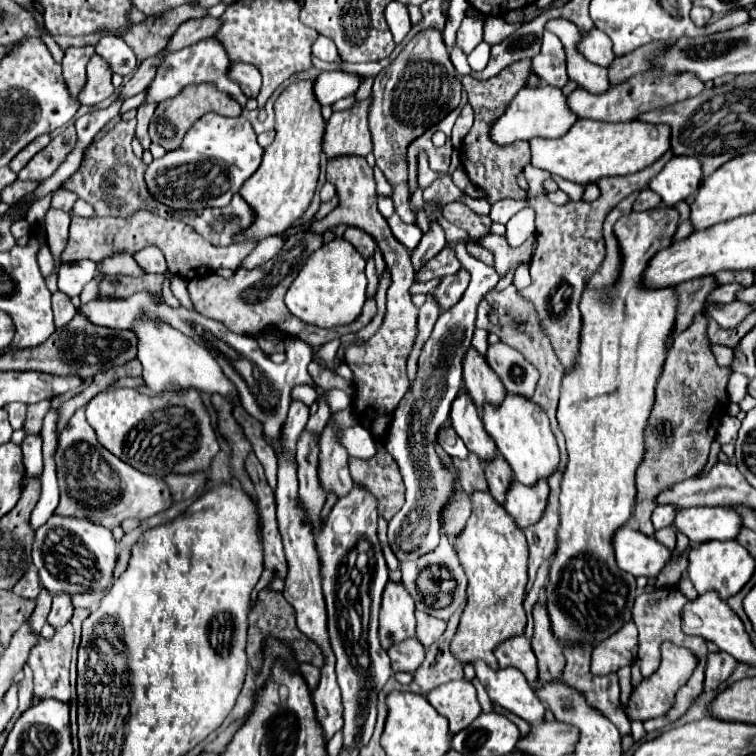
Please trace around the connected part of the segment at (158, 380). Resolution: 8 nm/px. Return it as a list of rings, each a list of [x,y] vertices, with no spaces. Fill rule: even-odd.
[[[140,321],[134,323],[134,333],[138,335],[138,359],[144,367],[144,383],[152,391],[164,391],[164,389],[198,389],[208,395],[222,395],[230,403],[238,403],[238,391],[236,385],[222,373],[220,365],[212,355],[188,339],[184,333],[172,329],[166,323],[156,321]]]

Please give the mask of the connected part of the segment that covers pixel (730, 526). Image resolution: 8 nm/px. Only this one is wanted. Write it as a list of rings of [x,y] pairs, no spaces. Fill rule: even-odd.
[[[688,507],[678,509],[674,527],[680,529],[692,545],[706,541],[736,539],[742,527],[742,517],[726,507]]]

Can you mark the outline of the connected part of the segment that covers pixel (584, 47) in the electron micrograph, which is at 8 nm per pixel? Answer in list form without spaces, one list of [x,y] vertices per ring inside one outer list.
[[[598,29],[580,31],[580,43],[576,45],[576,51],[580,55],[584,55],[584,59],[588,59],[590,63],[606,67],[606,69],[616,59],[616,55],[612,51],[612,41],[608,39],[608,35],[604,35]]]

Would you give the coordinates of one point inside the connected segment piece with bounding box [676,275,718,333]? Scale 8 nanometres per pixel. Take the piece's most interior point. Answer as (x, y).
(693, 294)

